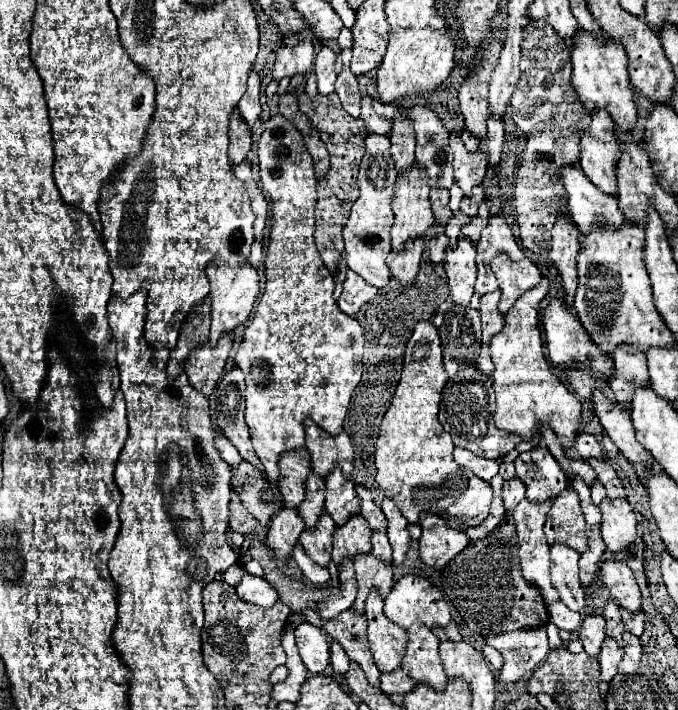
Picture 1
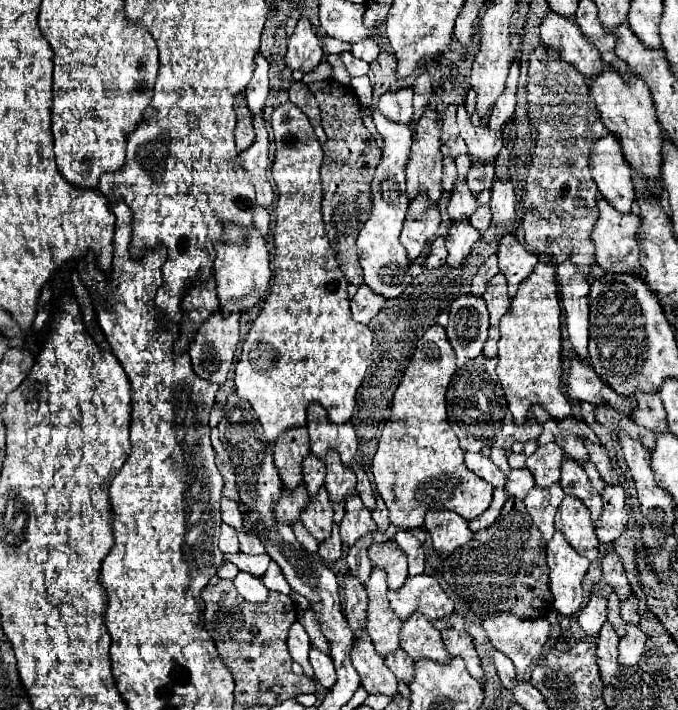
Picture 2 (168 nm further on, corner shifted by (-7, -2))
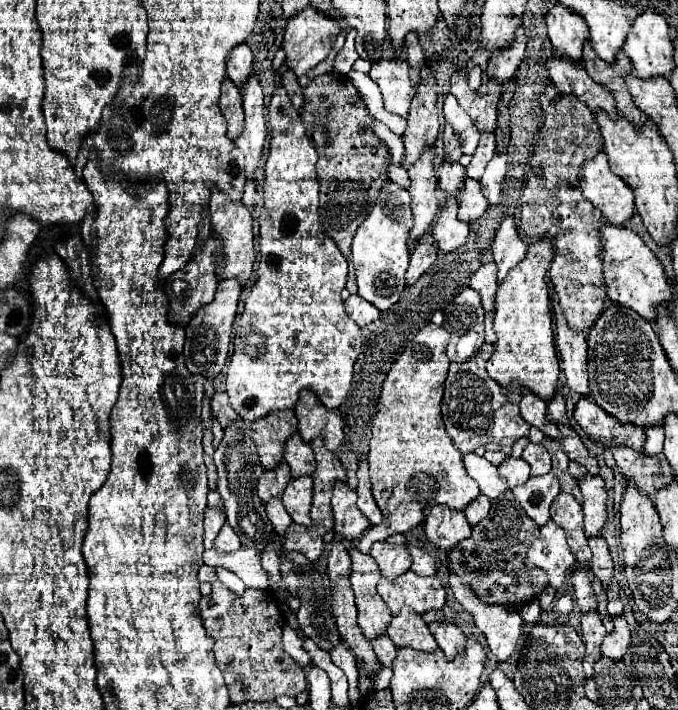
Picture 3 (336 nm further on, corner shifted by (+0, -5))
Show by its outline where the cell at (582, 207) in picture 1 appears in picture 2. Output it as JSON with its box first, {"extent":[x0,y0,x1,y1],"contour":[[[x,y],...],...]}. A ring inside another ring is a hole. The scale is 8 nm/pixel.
{"extent":[593,198,645,276],"contour":[[[599,198],[599,220],[593,228],[593,244],[597,248],[597,264],[609,272],[609,274],[635,274],[645,276],[645,270],[639,264],[639,246],[637,246],[637,230],[641,224],[641,218],[635,214],[621,214],[609,206],[609,202],[603,202]]]}

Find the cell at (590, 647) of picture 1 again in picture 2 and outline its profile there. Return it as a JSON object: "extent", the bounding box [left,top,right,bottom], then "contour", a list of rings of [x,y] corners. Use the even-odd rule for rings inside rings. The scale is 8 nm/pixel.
{"extent":[579,594,607,634],"contour":[[[591,594],[589,602],[585,604],[585,608],[579,614],[579,624],[587,634],[597,634],[597,630],[603,626],[603,622],[607,620],[607,598],[603,598],[601,594]]]}

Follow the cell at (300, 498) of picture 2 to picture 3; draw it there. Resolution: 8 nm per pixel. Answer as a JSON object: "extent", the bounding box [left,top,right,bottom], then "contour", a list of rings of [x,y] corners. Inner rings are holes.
{"extent":[258,463,292,503],"contour":[[[280,463],[278,469],[274,471],[266,471],[258,483],[258,497],[266,503],[270,499],[276,499],[276,497],[282,497],[284,489],[288,487],[292,479],[292,473],[290,473],[290,467],[286,463]]]}

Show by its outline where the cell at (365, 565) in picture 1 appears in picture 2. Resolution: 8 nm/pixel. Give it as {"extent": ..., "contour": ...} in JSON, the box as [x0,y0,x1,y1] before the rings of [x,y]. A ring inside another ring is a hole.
{"extent":[369,540,407,590],"contour":[[[391,540],[379,542],[369,548],[369,558],[373,566],[381,566],[387,572],[387,584],[391,590],[397,590],[407,578],[407,556],[405,552]]]}

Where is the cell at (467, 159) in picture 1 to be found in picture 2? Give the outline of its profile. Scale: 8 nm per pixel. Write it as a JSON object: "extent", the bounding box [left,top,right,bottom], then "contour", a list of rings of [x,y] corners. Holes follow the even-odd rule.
{"extent":[457,102,503,162],"contour":[[[465,102],[457,106],[457,126],[473,160],[487,162],[499,154],[503,146],[503,132],[491,130],[489,126],[473,126]]]}

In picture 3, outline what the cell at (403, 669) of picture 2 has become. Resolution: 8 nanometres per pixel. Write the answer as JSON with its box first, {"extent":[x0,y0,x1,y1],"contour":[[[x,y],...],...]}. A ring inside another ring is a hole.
{"extent":[372,635,398,667],"contour":[[[388,635],[378,637],[376,641],[372,641],[372,647],[374,647],[374,653],[376,653],[378,661],[380,661],[384,667],[392,667],[392,661],[394,661],[398,649],[396,649],[396,645],[390,641],[390,637],[388,637]]]}

